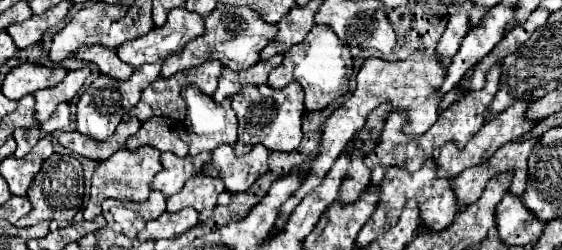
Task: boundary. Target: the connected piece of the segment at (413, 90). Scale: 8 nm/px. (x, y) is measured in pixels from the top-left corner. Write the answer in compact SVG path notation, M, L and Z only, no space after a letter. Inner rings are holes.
M416 49L412 53L412 59L406 59L406 61L384 61L384 59L376 59L376 57L364 59L364 63L356 75L356 89L352 91L352 97L342 107L334 109L332 115L322 125L322 147L308 173L306 183L302 183L302 187L296 191L296 195L292 195L292 199L288 199L284 203L284 207L280 207L280 227L284 227L284 219L300 203L300 199L304 199L304 195L308 195L310 191L314 191L320 185L320 181L330 171L330 167L334 165L338 155L352 141L352 135L356 135L356 131L360 131L364 127L368 113L372 109L376 109L378 103L388 101L394 109L408 111L408 115L410 115L408 135L422 135L424 131L428 131L438 119L438 107L442 101L440 85L444 83L444 75L446 75L446 63L442 63L436 57L436 53L428 55L426 49Z

